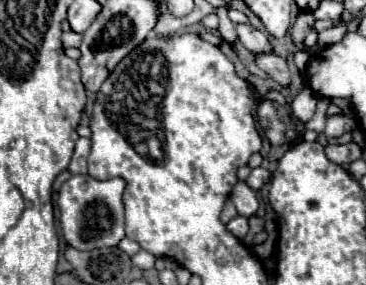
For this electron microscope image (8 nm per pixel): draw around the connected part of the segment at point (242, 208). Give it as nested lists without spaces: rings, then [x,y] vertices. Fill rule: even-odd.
[[[239,181],[233,191],[231,191],[231,201],[235,203],[237,211],[245,217],[253,217],[257,213],[257,207],[259,207],[259,201],[257,201],[257,195],[255,191],[245,183],[245,181]]]

